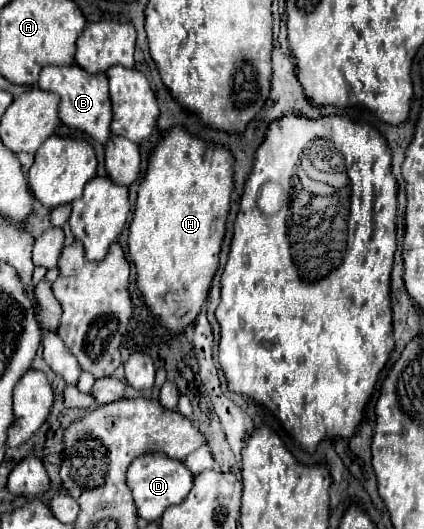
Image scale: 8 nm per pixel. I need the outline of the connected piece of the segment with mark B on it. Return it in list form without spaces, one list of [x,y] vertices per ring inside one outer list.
[[[46,65],[40,73],[40,81],[36,85],[42,91],[56,93],[60,97],[60,121],[66,127],[88,133],[94,141],[106,143],[110,139],[110,121],[112,121],[112,103],[108,95],[108,79],[106,75],[92,75],[78,65],[62,67],[62,65]]]

